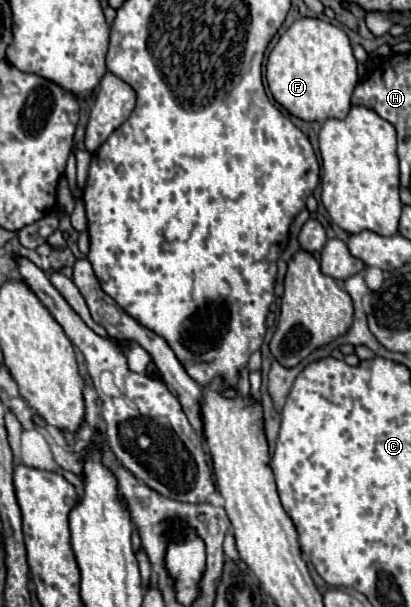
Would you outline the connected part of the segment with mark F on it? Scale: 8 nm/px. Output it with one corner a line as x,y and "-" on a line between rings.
320,19
294,21
268,57
266,81
274,99
294,117
320,123
330,117
344,119
352,107
352,91
358,85
358,63
348,35

